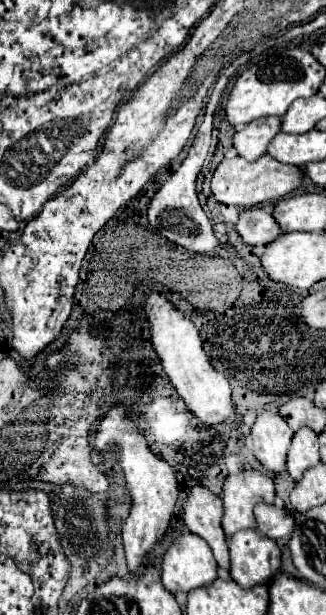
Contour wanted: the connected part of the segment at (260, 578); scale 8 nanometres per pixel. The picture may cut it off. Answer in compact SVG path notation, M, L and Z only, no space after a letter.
M241 530L229 536L227 548L229 574L243 588L269 584L271 576L281 568L281 552L277 544L259 536L257 530Z

